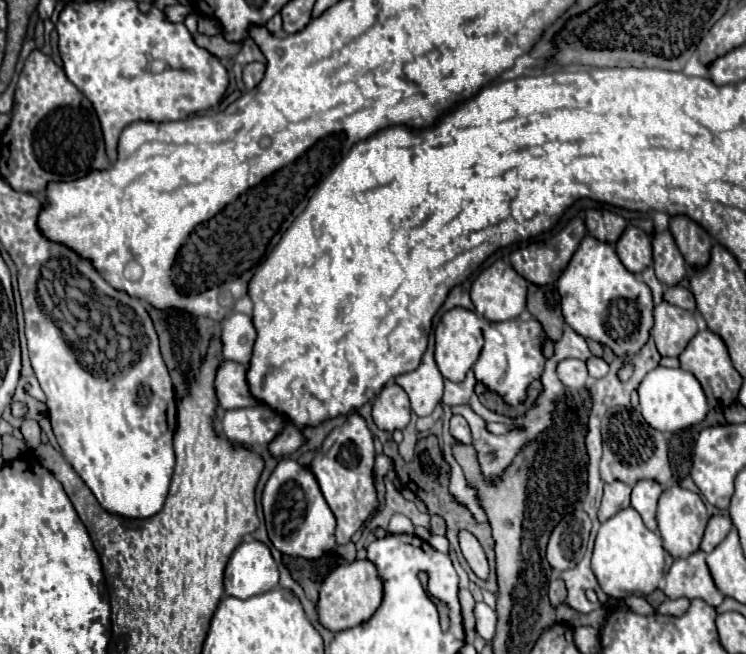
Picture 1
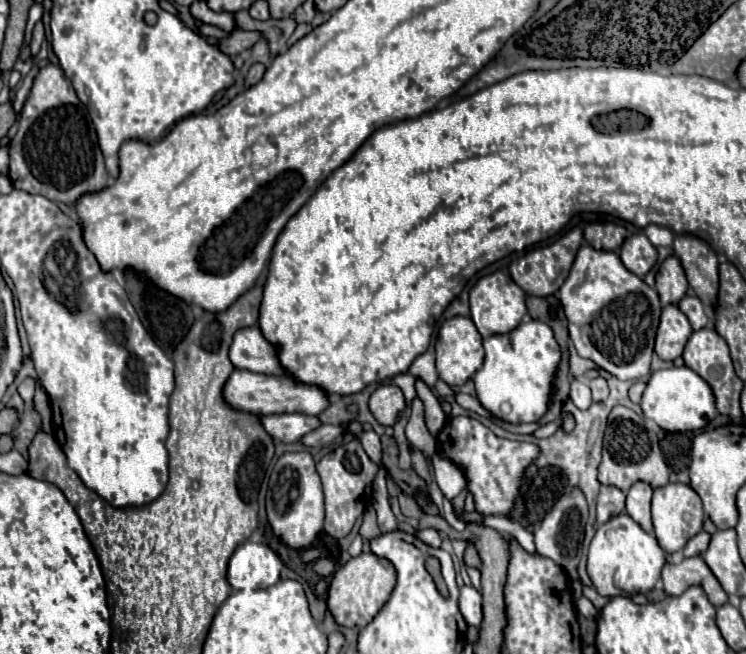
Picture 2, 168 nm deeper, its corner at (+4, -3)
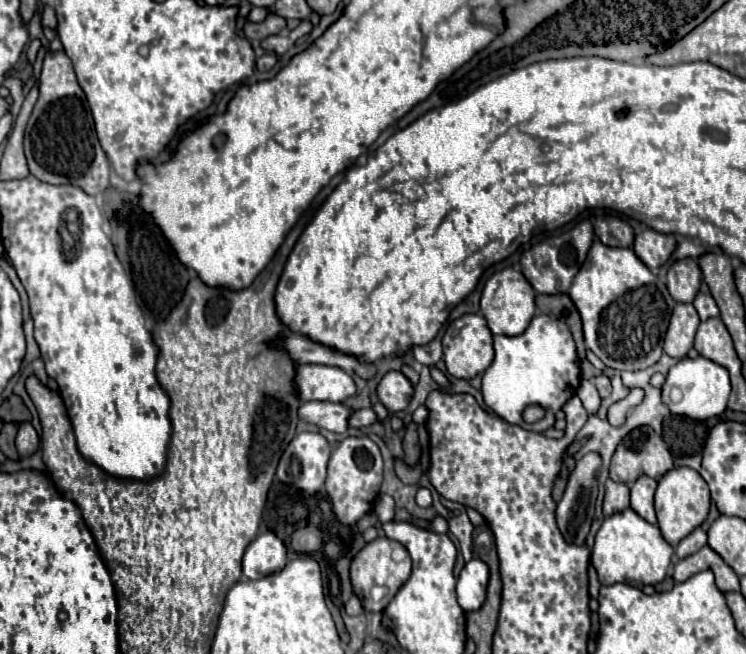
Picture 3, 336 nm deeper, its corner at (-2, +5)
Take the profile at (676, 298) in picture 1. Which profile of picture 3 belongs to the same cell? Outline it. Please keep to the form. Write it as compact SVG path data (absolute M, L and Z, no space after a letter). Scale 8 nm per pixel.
M698 293L694 303L692 303L700 315L700 321L706 321L710 317L716 317L718 315L718 307L716 307L716 301L708 295L708 293Z

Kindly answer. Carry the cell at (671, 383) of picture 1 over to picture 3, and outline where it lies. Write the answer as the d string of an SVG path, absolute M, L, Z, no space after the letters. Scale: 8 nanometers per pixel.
M704 357L680 359L674 367L670 367L666 381L662 385L662 403L670 409L670 413L686 415L698 421L722 415L728 403L728 395L730 395L728 371Z

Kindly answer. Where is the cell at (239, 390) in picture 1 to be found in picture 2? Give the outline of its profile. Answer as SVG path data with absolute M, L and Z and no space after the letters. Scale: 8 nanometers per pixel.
M236 369L230 375L230 379L224 385L224 397L228 405L232 405L234 409L262 413L262 415L274 415L274 413L320 415L330 405L328 393L318 385L300 383L290 375L264 375L264 373L244 371L244 369Z

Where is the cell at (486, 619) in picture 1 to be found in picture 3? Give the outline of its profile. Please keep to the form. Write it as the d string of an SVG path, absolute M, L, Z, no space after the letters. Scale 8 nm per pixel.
M472 559L470 563L466 563L456 585L460 607L464 611L480 609L486 599L486 585L488 585L488 565L480 559Z

